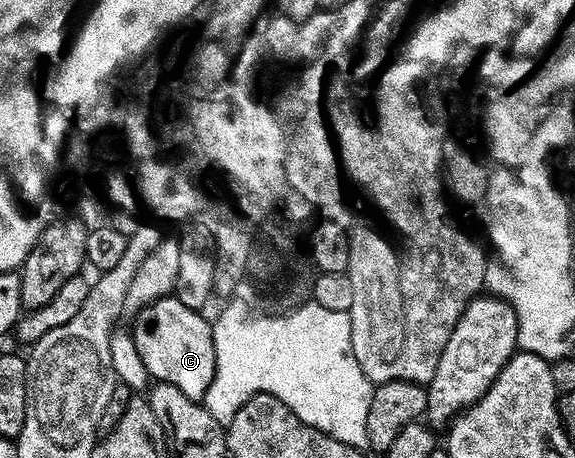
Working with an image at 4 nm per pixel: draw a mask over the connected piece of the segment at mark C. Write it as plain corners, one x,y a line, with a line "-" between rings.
175,295
160,297
146,309
135,314
131,334
139,356
146,365
150,378
174,384
185,396
204,398
207,387
215,375
215,343
213,326
201,318
198,310
179,303

